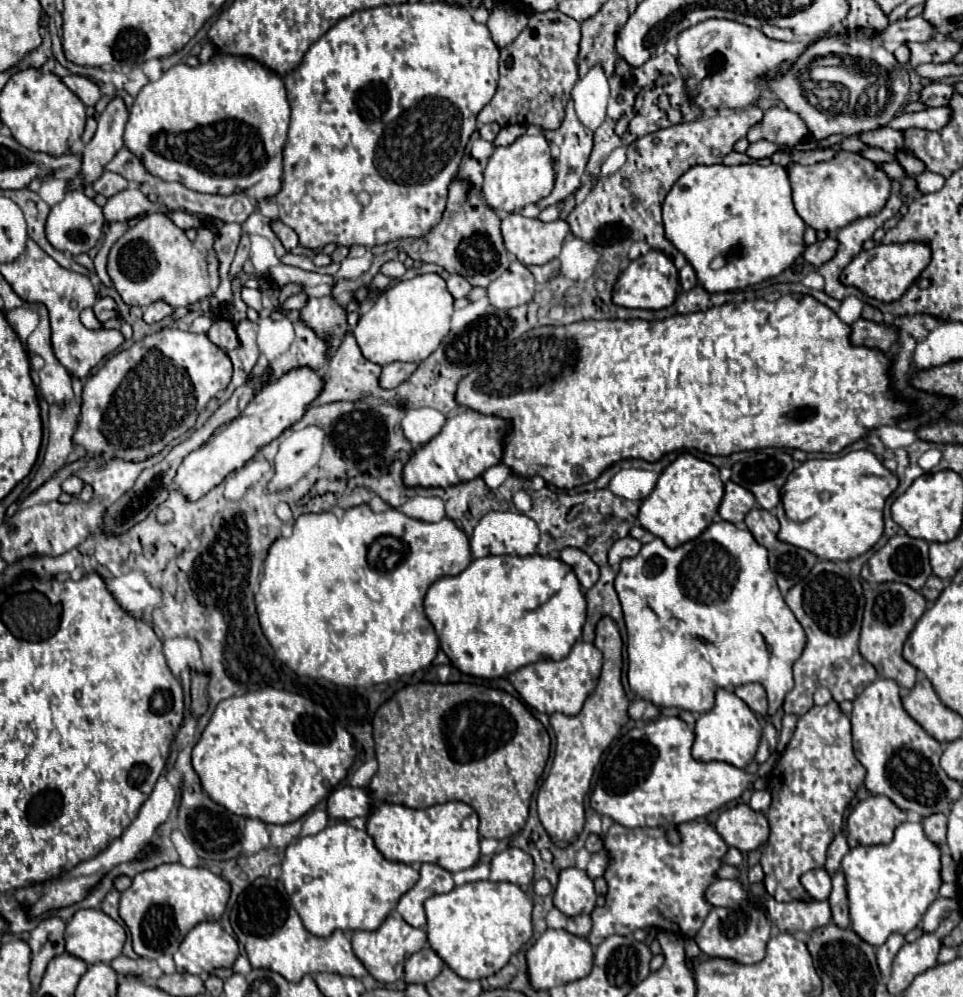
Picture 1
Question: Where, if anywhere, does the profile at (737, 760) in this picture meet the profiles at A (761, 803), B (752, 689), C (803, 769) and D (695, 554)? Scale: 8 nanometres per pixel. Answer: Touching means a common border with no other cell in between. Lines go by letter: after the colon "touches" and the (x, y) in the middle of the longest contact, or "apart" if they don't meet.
A: apart
B: touches (746, 704)
C: apart
D: touches (714, 699)

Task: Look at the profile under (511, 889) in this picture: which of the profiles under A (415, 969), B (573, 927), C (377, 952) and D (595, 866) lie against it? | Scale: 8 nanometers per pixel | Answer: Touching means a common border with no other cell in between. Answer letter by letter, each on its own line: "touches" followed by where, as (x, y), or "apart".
A: touches (436, 953)
B: apart
C: touches (426, 935)
D: apart

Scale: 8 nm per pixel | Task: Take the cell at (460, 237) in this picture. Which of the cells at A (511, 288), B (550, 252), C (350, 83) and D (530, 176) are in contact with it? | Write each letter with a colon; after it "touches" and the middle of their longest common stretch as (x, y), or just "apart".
A: touches (501, 274)
B: touches (502, 238)
C: touches (442, 211)
D: touches (487, 204)

